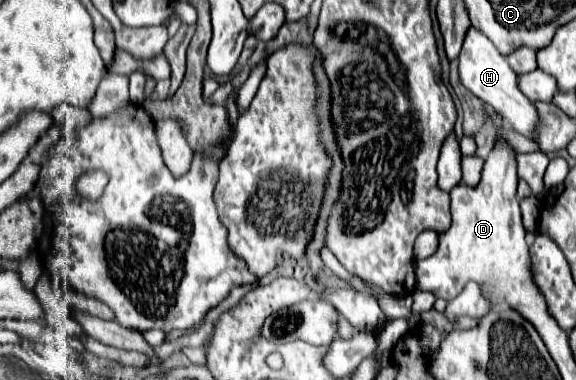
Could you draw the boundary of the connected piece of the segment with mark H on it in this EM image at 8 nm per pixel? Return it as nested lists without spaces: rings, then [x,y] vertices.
[[[470,26],[466,32],[466,38],[464,38],[458,62],[460,62],[458,68],[460,68],[462,84],[482,102],[496,108],[496,112],[500,112],[516,132],[532,138],[534,130],[538,128],[536,110],[534,110],[532,102],[518,90],[518,74],[514,74],[514,70],[510,70],[506,58],[492,46],[490,38],[484,36],[480,30],[476,30],[474,26]]]

